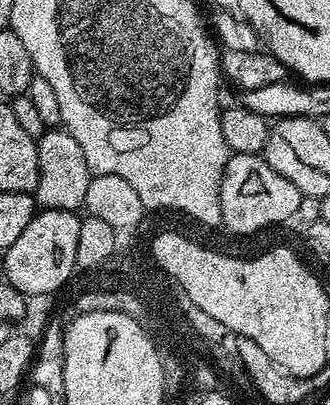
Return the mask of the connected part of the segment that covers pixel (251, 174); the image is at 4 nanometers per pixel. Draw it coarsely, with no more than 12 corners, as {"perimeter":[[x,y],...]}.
{"perimeter":[[261,155],[226,160],[227,233],[253,237],[292,219],[302,192]]}

